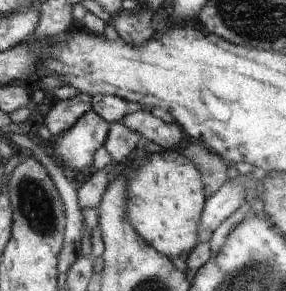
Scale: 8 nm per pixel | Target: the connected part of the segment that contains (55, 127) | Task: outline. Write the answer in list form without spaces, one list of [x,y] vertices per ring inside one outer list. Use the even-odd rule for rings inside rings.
[[[80,93],[68,100],[59,100],[49,110],[46,116],[47,128],[51,131],[53,138],[68,132],[72,126],[93,109],[93,96]]]

